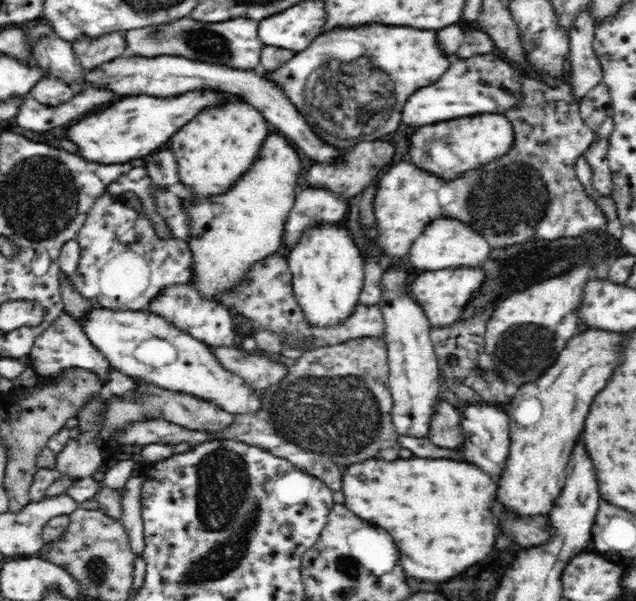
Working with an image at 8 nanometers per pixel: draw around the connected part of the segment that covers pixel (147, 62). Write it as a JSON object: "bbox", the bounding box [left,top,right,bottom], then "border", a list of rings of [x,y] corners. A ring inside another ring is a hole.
{"bbox":[78,54,342,162],"border":[[[125,54],[114,58],[112,61],[101,64],[94,73],[84,78],[83,86],[78,90],[87,89],[89,86],[112,90],[116,94],[149,94],[151,97],[179,96],[189,90],[224,90],[233,94],[239,94],[247,103],[257,108],[259,113],[268,121],[268,125],[281,130],[296,146],[303,150],[311,160],[315,162],[334,162],[335,158],[342,155],[342,150],[321,142],[316,134],[313,134],[312,126],[308,120],[300,114],[299,110],[289,101],[287,94],[275,83],[265,80],[260,72],[253,70],[231,70],[231,66],[215,66],[209,62],[193,62],[187,58],[179,58],[171,55],[156,57],[141,57],[135,54]]]}

